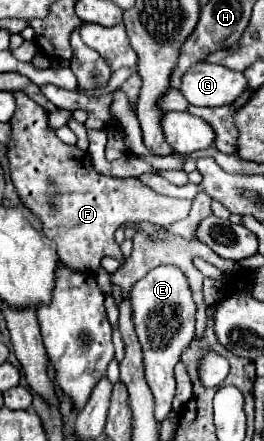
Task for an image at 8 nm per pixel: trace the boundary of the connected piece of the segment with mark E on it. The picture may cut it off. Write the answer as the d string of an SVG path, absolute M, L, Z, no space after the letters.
M157 266L145 278L141 278L131 290L135 330L145 356L145 376L153 392L156 420L161 423L169 417L175 396L173 368L179 362L181 352L189 346L195 336L195 300L191 296L189 282L177 266Z

